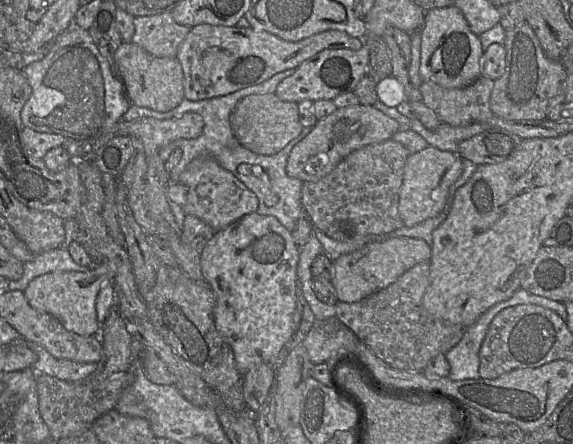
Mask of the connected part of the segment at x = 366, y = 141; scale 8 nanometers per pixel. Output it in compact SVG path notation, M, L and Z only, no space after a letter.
M353 105L337 108L325 118L319 119L310 133L298 142L289 154L286 173L289 177L302 182L316 182L328 175L350 153L368 145L377 144L391 139L399 131L399 124L385 115L373 105Z

